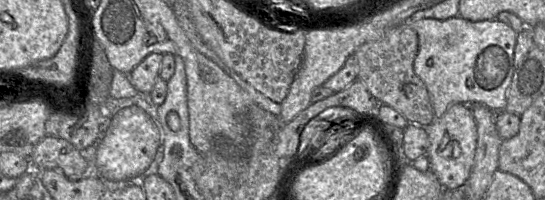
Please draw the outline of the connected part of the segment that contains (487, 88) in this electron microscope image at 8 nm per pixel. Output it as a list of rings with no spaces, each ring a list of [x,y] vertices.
[[[460,16],[446,20],[422,19],[417,22],[411,21],[409,17],[402,24],[408,25],[418,35],[418,52],[413,69],[428,90],[435,118],[441,117],[455,103],[482,104],[493,112],[505,109],[518,32],[497,19],[472,22]]]

